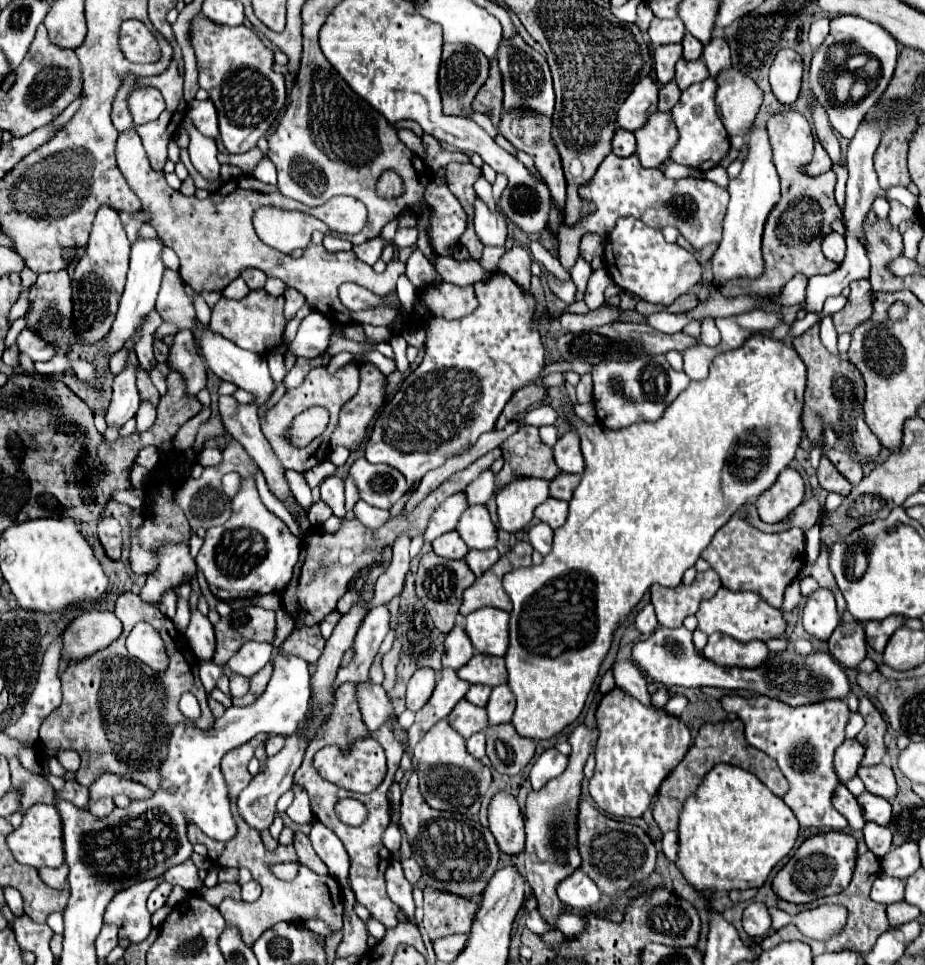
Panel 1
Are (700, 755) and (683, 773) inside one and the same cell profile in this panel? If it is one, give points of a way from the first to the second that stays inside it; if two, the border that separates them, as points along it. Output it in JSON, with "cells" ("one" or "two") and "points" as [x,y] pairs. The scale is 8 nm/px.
{"cells":"one","points":[[687,761]]}

